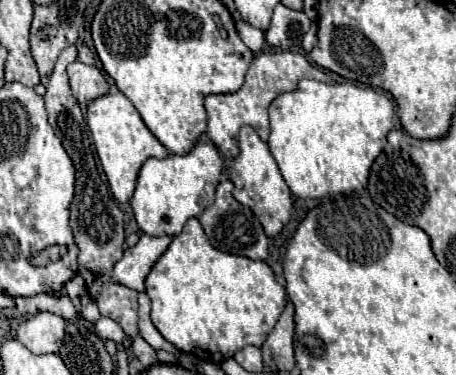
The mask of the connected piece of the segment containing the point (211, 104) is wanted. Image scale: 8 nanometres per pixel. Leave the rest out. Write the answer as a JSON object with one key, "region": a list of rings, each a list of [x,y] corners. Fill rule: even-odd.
{"region":[[[277,50],[277,52],[255,56],[255,60],[253,60],[253,64],[245,76],[245,84],[235,94],[211,94],[211,96],[207,96],[205,98],[205,110],[209,116],[207,136],[213,140],[217,150],[225,158],[235,158],[237,150],[239,150],[237,148],[237,134],[239,134],[239,128],[245,124],[253,126],[261,140],[267,140],[269,138],[269,114],[267,114],[269,104],[279,94],[297,90],[297,84],[301,78],[333,82],[333,78],[325,70],[309,64],[305,56],[301,56],[297,52],[289,52],[289,50]]]}

